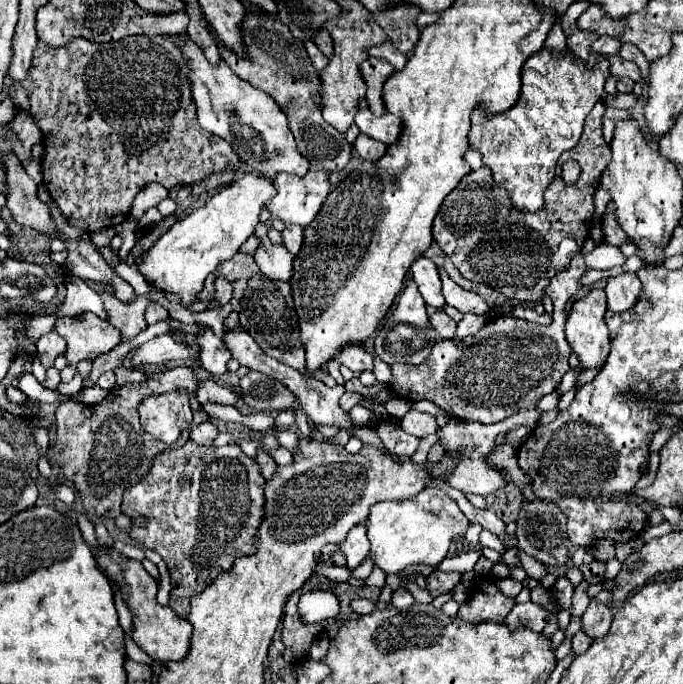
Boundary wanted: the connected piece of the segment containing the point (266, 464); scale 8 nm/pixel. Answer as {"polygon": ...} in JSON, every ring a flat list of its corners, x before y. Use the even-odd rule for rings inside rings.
{"polygon":[[256,450,256,462,258,462,258,466,260,466,260,472,262,472,262,476,264,476,264,480,268,482,272,476,274,476,274,472,276,472,276,462,274,462,274,458,266,452,266,450]]}

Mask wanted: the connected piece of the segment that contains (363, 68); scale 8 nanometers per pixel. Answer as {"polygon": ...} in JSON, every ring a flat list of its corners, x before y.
{"polygon":[[366,58,360,64,360,74,366,82,366,100,372,114,386,114,386,108,382,104,382,84,392,72,394,72,394,66,390,66,390,62,386,60]]}

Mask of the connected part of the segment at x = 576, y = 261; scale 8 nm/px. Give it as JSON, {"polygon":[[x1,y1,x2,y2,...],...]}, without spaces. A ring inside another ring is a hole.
{"polygon":[[588,238,584,244,580,254,576,254,570,262,570,266,566,268,566,272,560,272,552,278,550,286,546,288,546,294,552,298,554,302,554,310,562,312,566,310,566,302,568,298,574,295,580,288,580,279,582,274,586,272,586,264,584,264,584,252,590,252,594,248,594,240]]}

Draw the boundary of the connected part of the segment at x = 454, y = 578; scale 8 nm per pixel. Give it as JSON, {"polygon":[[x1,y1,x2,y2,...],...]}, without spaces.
{"polygon":[[434,570,426,578,426,588,430,590,432,596,438,596,438,594,450,592,458,582,460,582,460,574,458,572,440,572,440,570]]}

